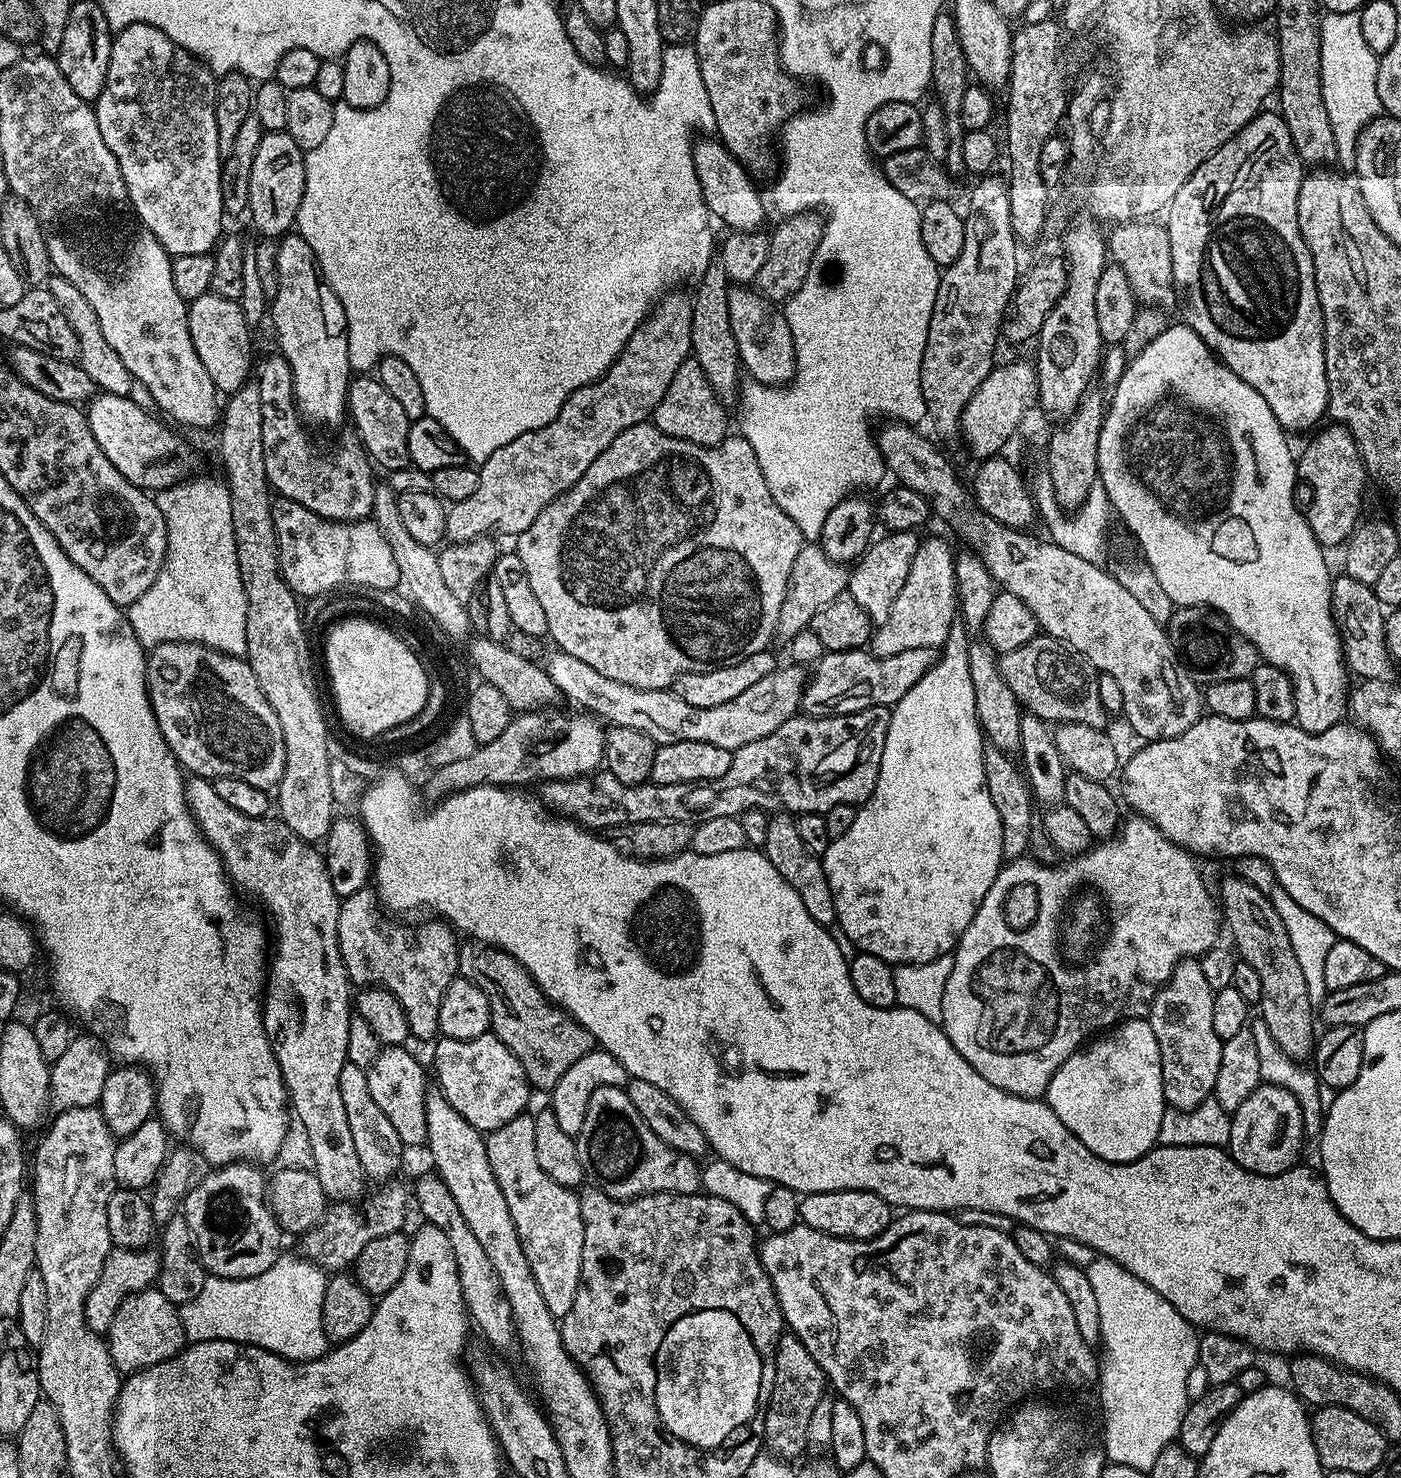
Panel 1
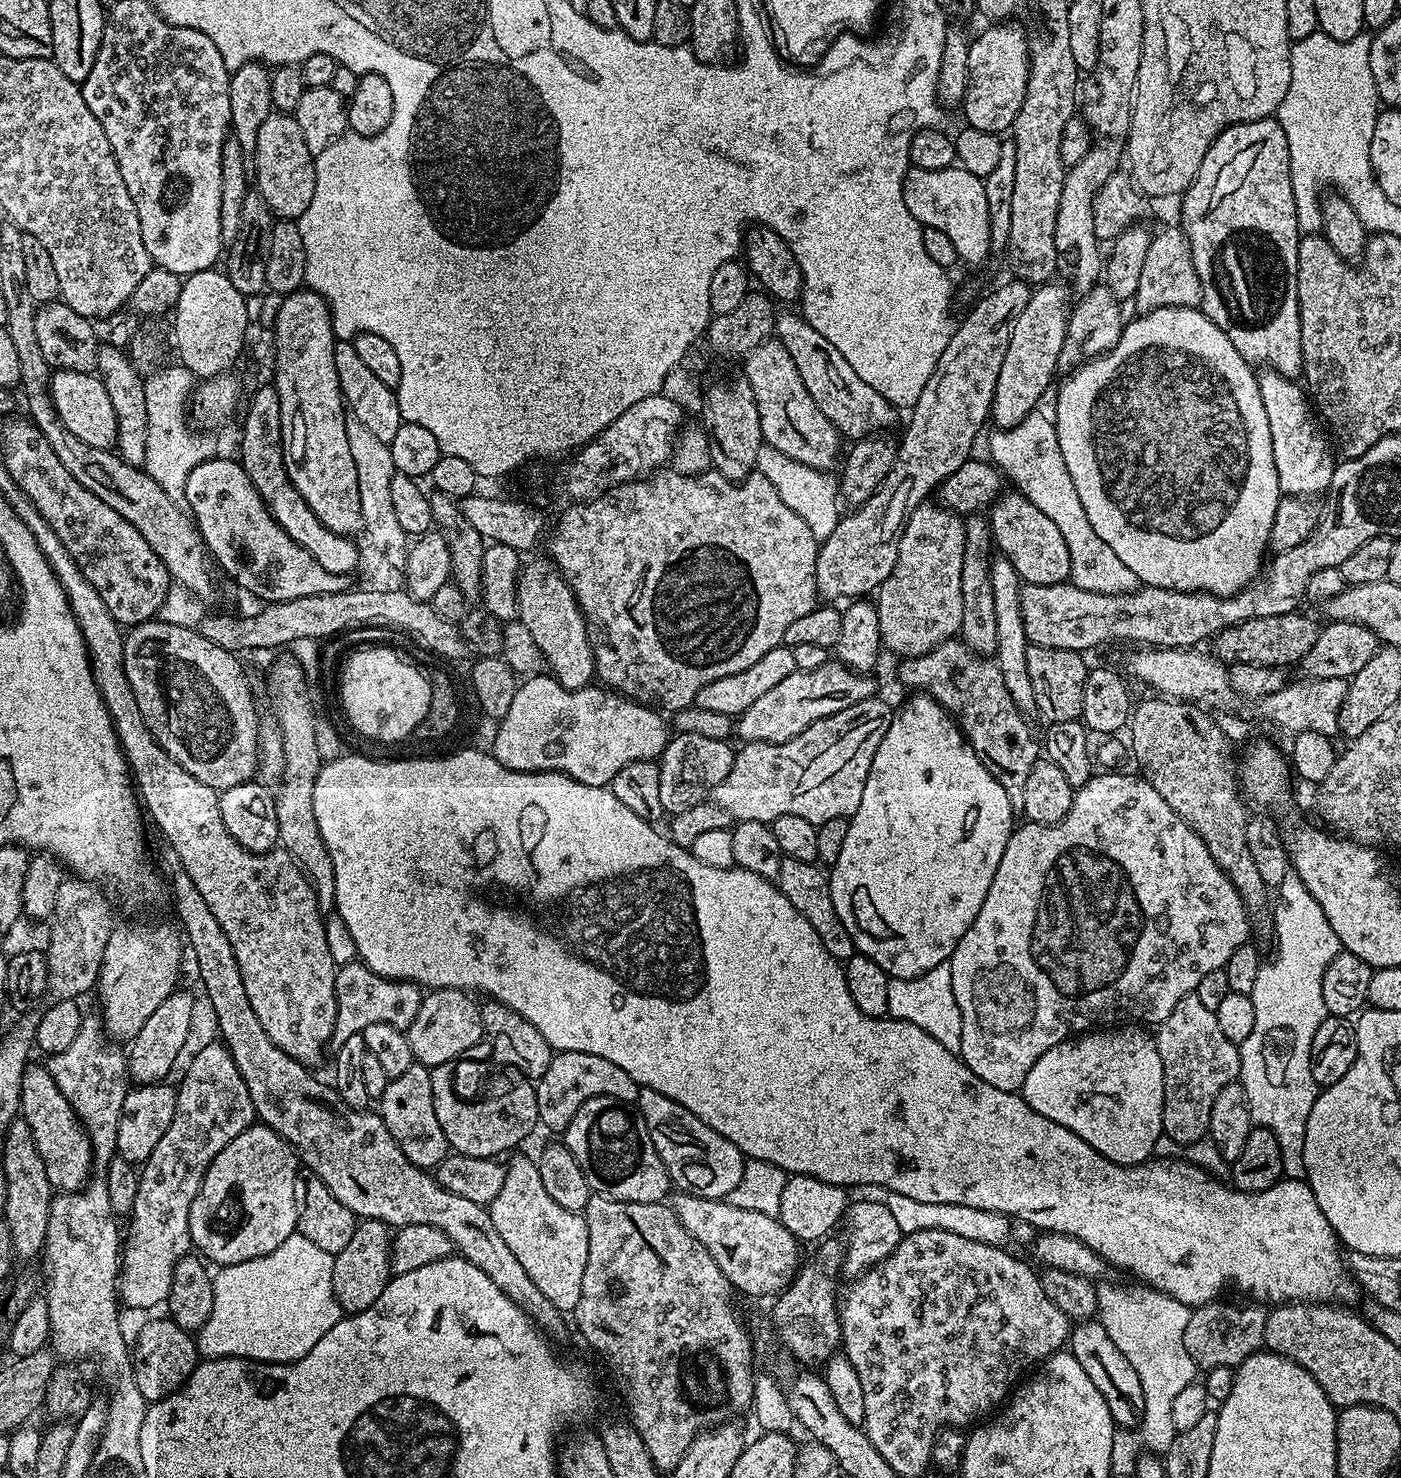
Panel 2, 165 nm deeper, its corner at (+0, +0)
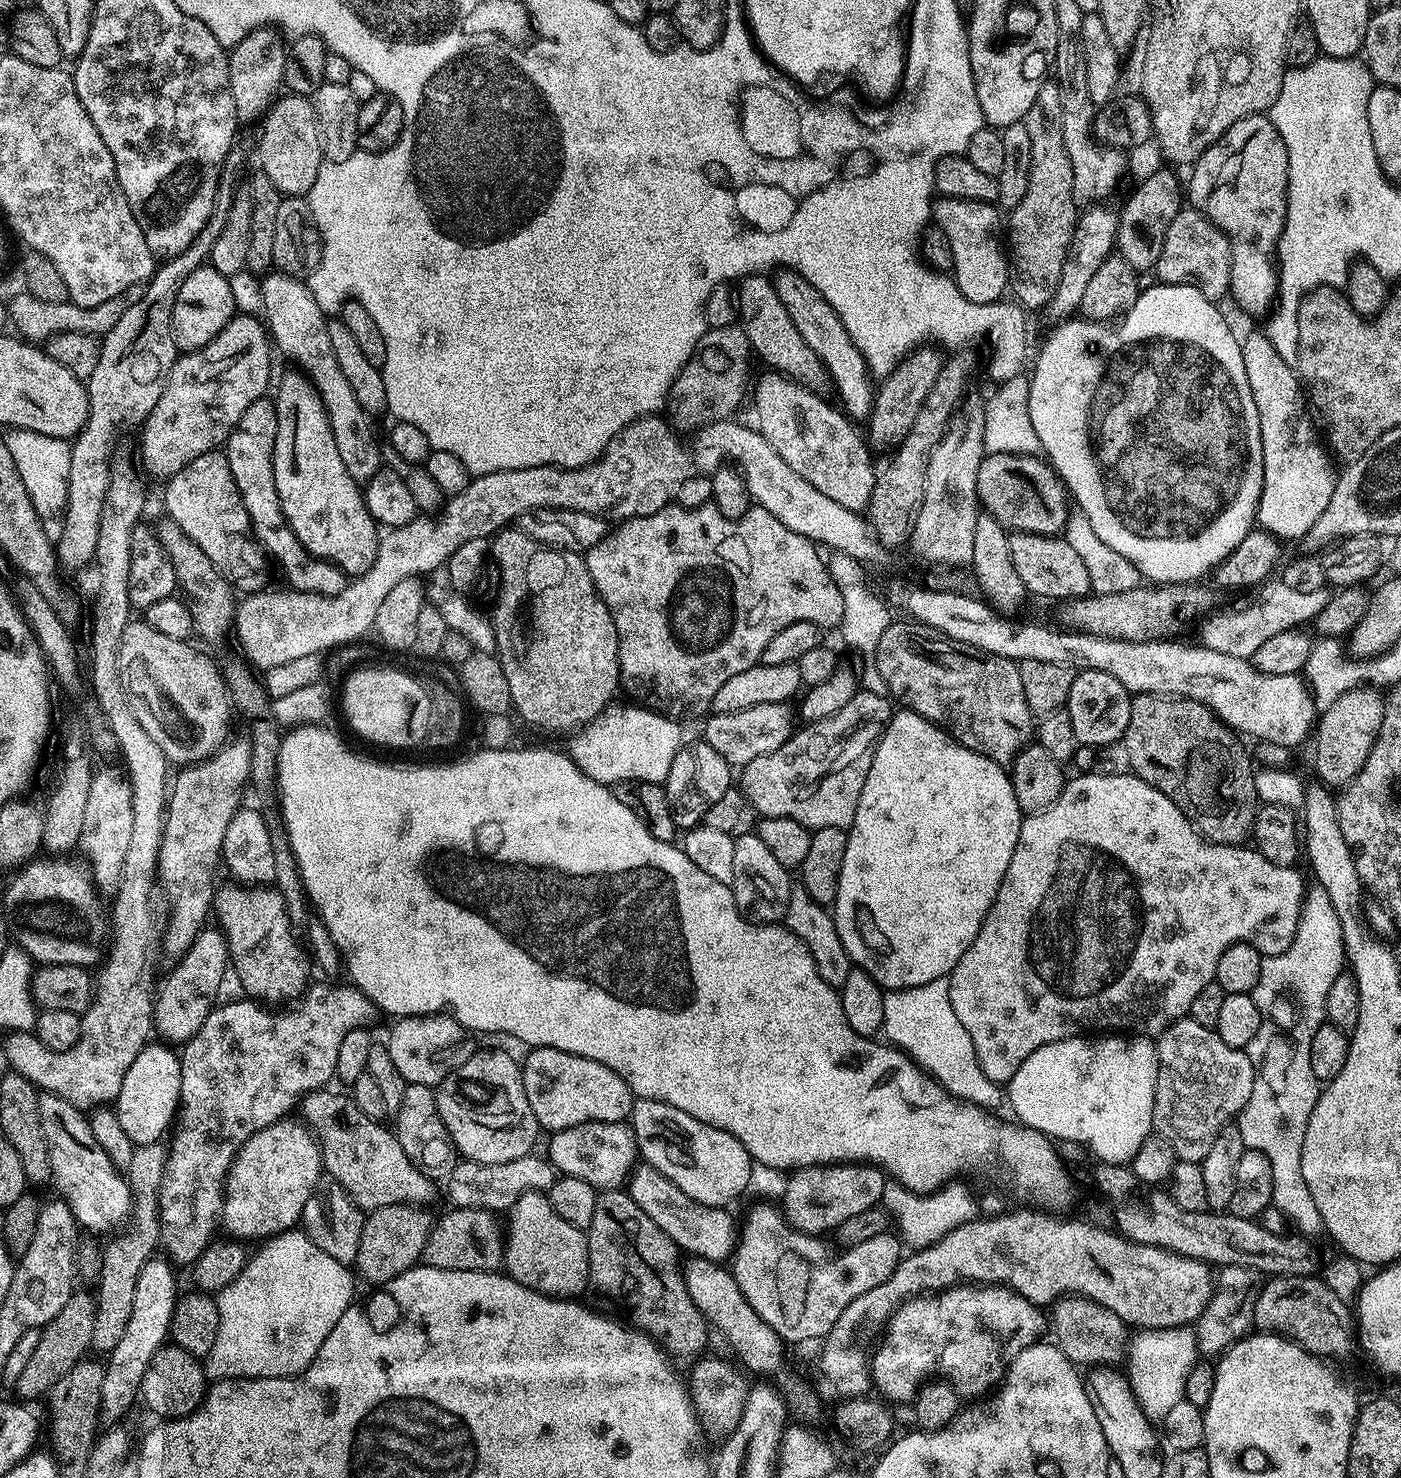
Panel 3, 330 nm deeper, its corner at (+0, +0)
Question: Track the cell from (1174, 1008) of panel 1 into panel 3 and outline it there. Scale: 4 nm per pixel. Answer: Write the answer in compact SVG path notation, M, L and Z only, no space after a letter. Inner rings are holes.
M1191 1018L1175 1020L1156 1040L1158 1054L1158 1082L1154 1090L1154 1114L1152 1126L1155 1135L1161 1136L1175 1150L1177 1157L1186 1163L1199 1165L1210 1154L1210 1146L1218 1134L1239 1117L1240 1111L1250 1102L1250 1090L1254 1090L1256 1066L1243 1048L1226 1046L1213 1029L1198 1026Z

